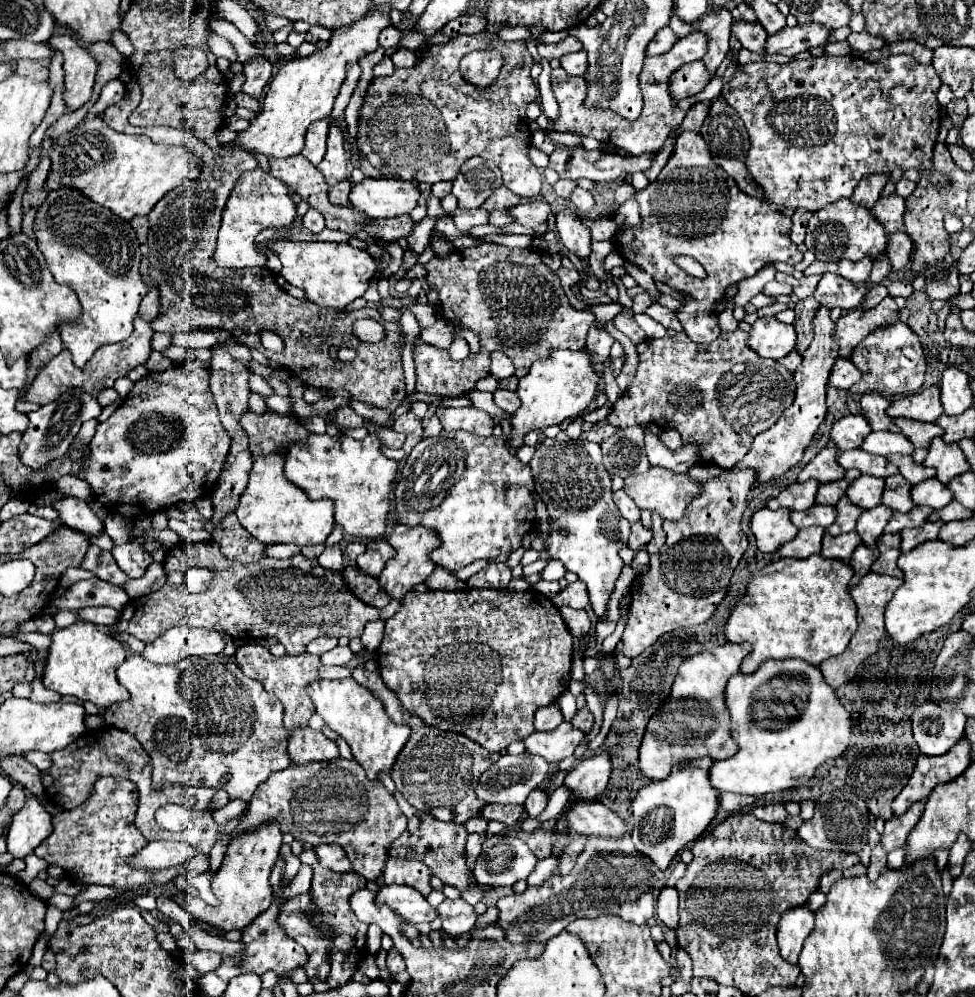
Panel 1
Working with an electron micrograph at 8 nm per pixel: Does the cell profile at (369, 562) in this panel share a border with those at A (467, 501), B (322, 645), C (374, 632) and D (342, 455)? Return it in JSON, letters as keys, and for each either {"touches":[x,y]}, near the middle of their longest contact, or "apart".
{"A":"apart","B":"apart","C":"apart","D":{"touches":[376,537]}}

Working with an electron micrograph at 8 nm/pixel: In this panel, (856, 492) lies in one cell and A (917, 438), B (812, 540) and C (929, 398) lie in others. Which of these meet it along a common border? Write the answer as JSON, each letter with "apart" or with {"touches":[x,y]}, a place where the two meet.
{"A":"apart","B":"apart","C":"apart"}

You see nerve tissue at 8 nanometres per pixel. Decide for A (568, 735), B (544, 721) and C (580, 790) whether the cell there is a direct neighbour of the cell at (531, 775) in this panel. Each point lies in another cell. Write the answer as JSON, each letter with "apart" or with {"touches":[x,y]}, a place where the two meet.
{"A":{"touches":[538,755]},"B":"apart","C":"apart"}

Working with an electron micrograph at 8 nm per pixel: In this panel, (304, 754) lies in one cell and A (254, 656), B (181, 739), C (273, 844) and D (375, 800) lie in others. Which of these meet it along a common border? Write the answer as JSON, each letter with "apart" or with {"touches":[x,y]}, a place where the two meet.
{"A":{"touches":[296,727]},"B":{"touches":[286,749]},"C":"apart","D":{"touches":[315,760]}}

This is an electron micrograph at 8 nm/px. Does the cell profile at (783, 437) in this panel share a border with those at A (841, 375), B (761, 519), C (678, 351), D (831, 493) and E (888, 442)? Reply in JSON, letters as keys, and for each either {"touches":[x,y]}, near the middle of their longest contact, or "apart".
{"A":{"touches":[831,370]},"B":"apart","C":{"touches":[773,424]},"D":"apart","E":"apart"}

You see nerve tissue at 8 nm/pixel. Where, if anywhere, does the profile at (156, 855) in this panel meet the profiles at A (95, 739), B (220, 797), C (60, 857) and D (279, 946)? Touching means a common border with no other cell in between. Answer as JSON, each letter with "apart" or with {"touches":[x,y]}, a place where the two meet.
{"A":{"touches":[176,840]},"B":"apart","C":{"touches":[140,867]},"D":"apart"}

